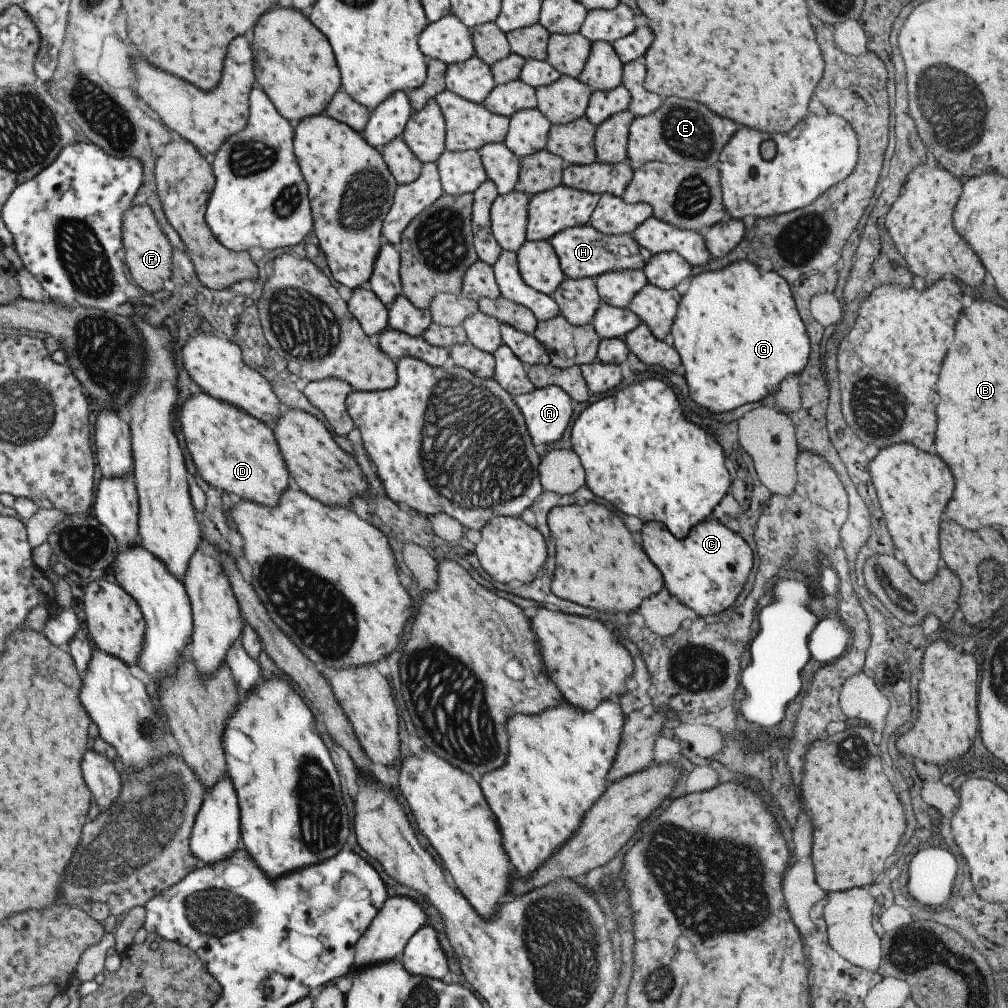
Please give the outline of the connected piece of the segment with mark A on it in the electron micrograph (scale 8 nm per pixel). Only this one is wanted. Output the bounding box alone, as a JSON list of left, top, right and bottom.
[513,386,574,444]

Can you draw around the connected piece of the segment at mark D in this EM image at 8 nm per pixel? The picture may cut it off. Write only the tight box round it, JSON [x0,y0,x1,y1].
[180,394,293,508]

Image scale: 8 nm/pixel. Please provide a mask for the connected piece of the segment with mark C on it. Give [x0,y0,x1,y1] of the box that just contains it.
[640,520,754,617]

